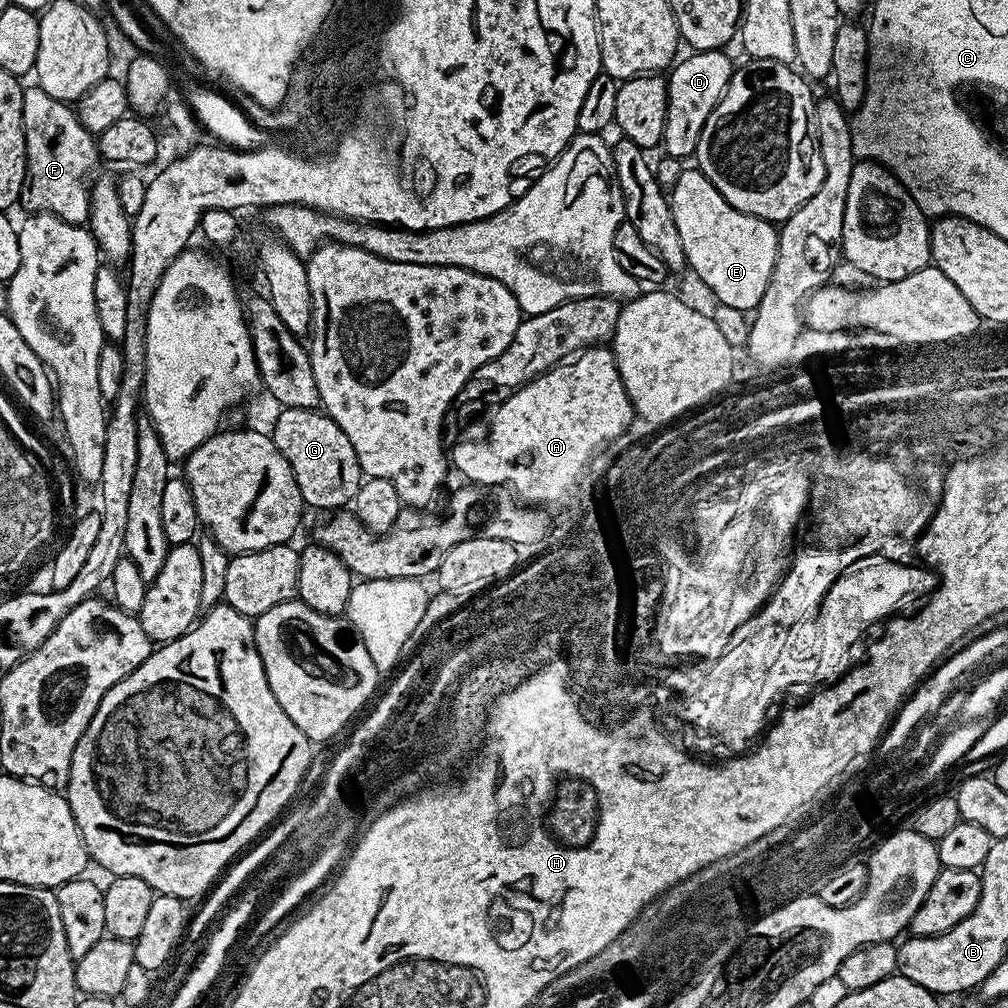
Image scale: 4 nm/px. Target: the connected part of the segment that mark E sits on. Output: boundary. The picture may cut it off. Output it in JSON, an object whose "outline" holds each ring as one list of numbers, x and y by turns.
{"outline":[[695,166,685,167,684,172,678,174,678,182,670,190,670,203,674,226,678,226,678,234,682,238,687,267,706,282,720,304,734,306,743,312,751,307,757,308,771,282,772,271,775,270,780,241,777,225,730,206,730,202,726,202,726,198,722,198,722,194,712,185,710,178,706,178]]}

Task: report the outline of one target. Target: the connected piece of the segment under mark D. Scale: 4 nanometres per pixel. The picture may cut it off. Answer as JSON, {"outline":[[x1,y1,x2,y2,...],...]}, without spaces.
{"outline":[[724,50,693,51,688,54,692,56,686,57,684,61,681,59,667,73,668,101,662,141,663,155,688,158,695,153,698,138,702,134,702,126,706,126,706,118,710,118,714,106,724,96,724,91,728,89,728,83,734,71,734,63,732,64,731,58,726,53,727,51]]}

